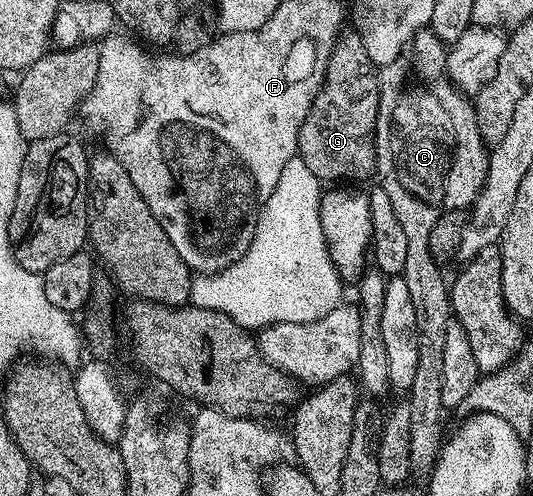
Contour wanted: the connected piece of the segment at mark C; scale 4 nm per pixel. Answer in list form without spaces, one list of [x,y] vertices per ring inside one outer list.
[[[423,30],[415,34],[405,52],[380,72],[380,106],[376,118],[374,149],[378,155],[377,179],[380,186],[388,192],[392,207],[396,212],[401,228],[408,241],[408,255],[401,276],[408,282],[408,291],[412,306],[416,309],[416,330],[418,331],[418,349],[420,366],[416,366],[416,378],[408,393],[408,403],[412,414],[412,458],[411,469],[415,473],[430,474],[438,460],[444,443],[442,436],[442,415],[444,409],[440,398],[440,385],[444,382],[444,334],[452,322],[450,311],[450,290],[447,277],[442,277],[443,269],[434,261],[428,250],[428,234],[436,226],[436,218],[452,210],[469,209],[480,194],[484,180],[488,178],[490,152],[480,138],[476,126],[476,114],[471,97],[457,88],[446,74],[447,45],[435,32]]]

